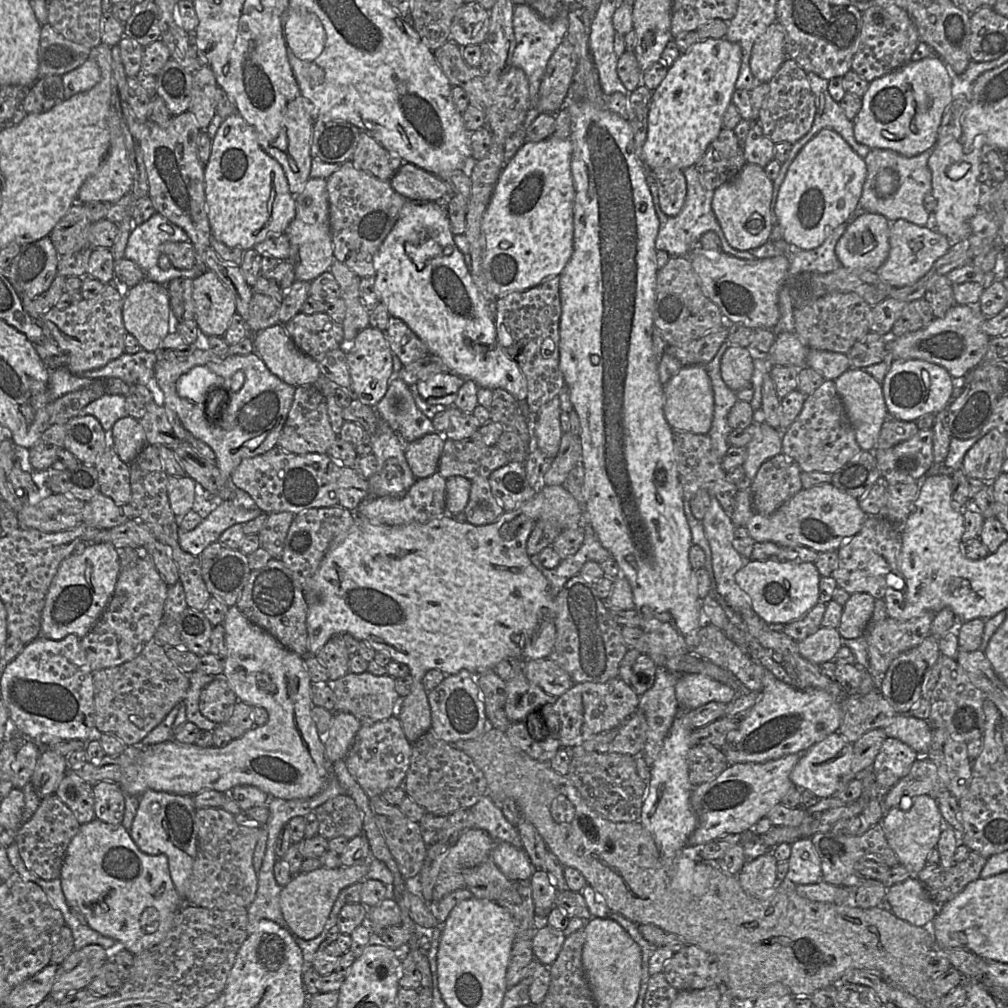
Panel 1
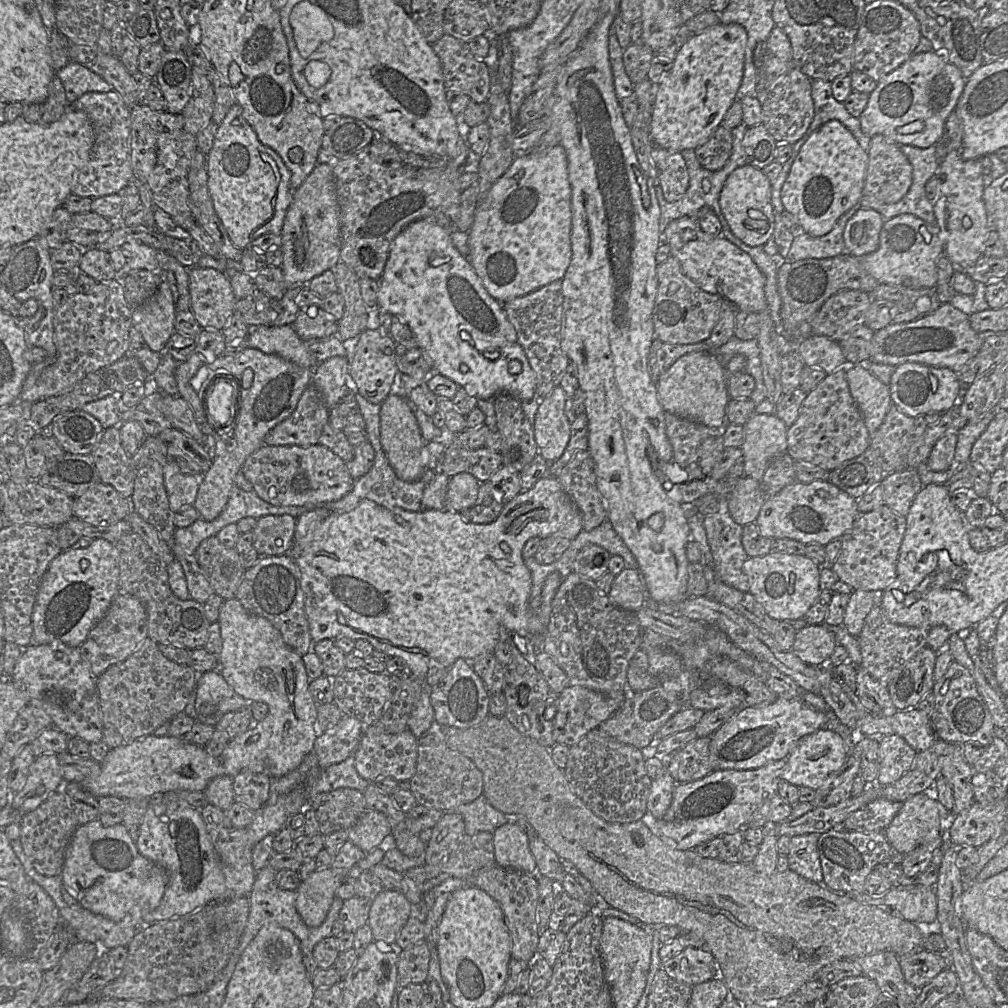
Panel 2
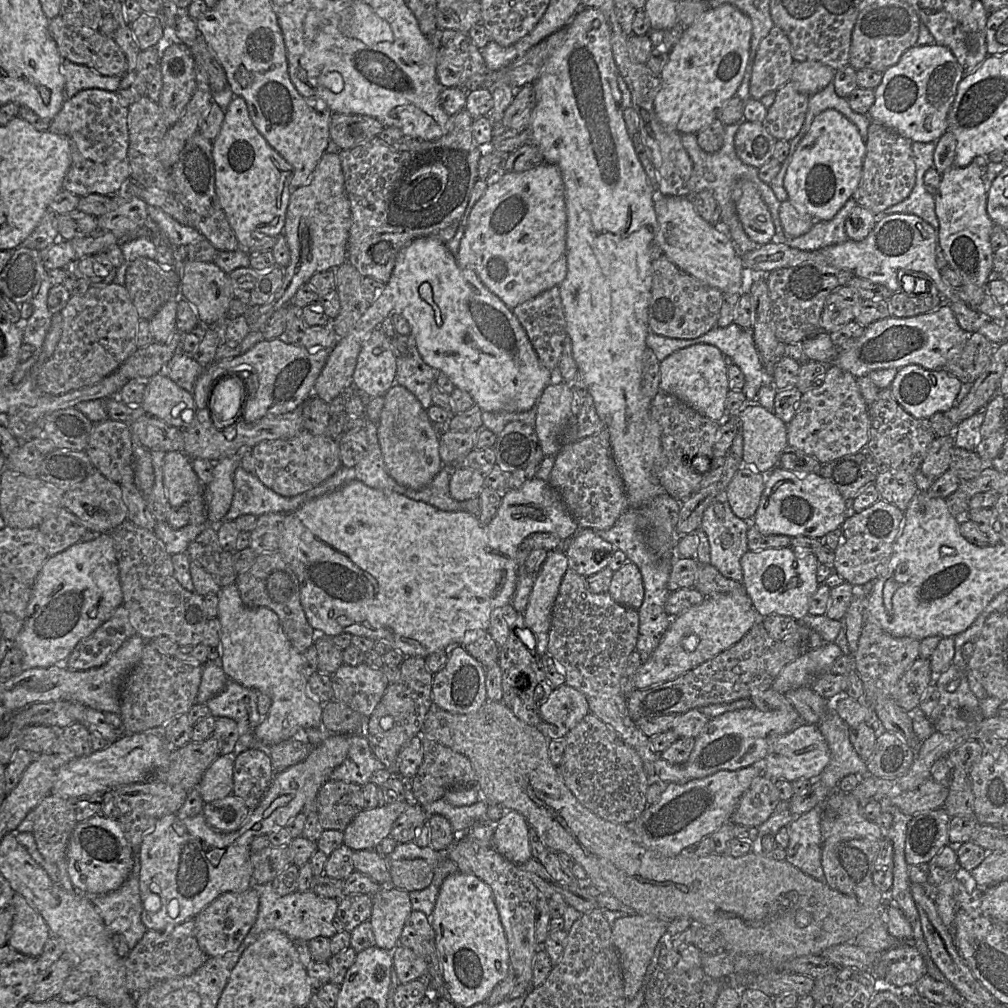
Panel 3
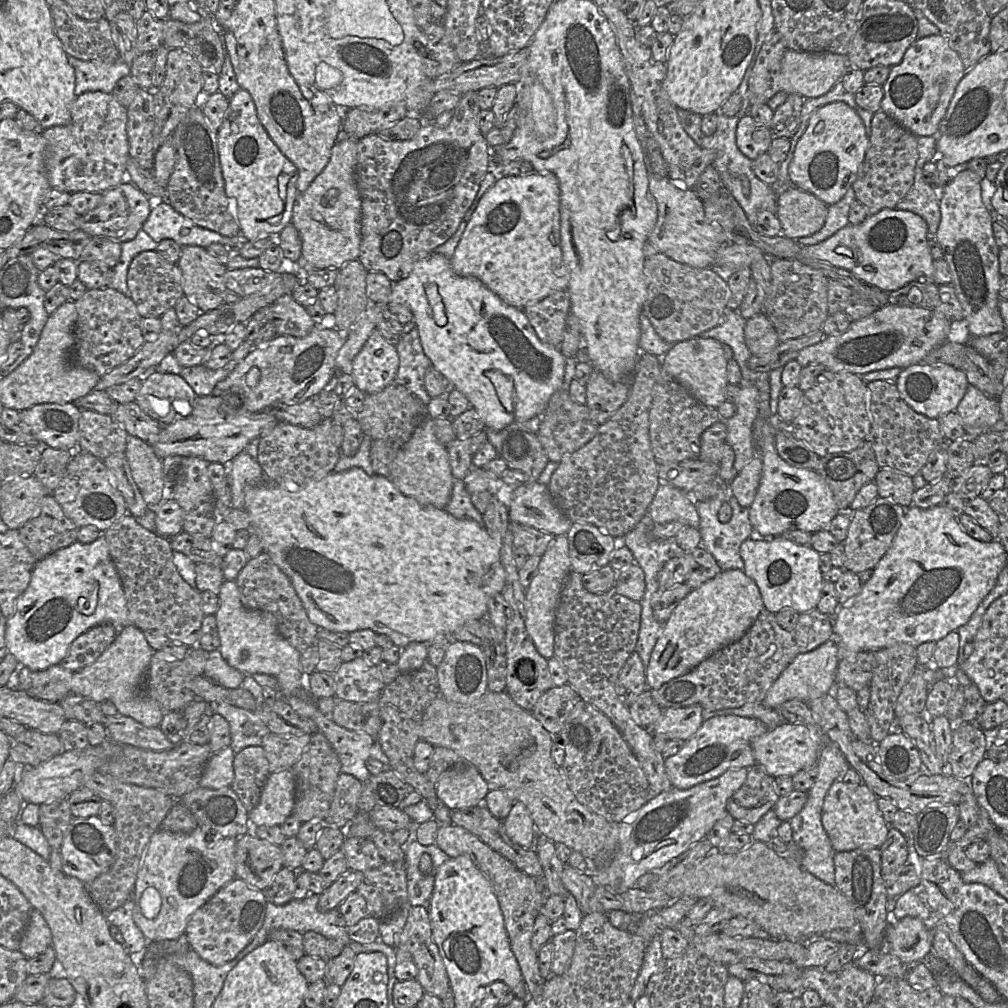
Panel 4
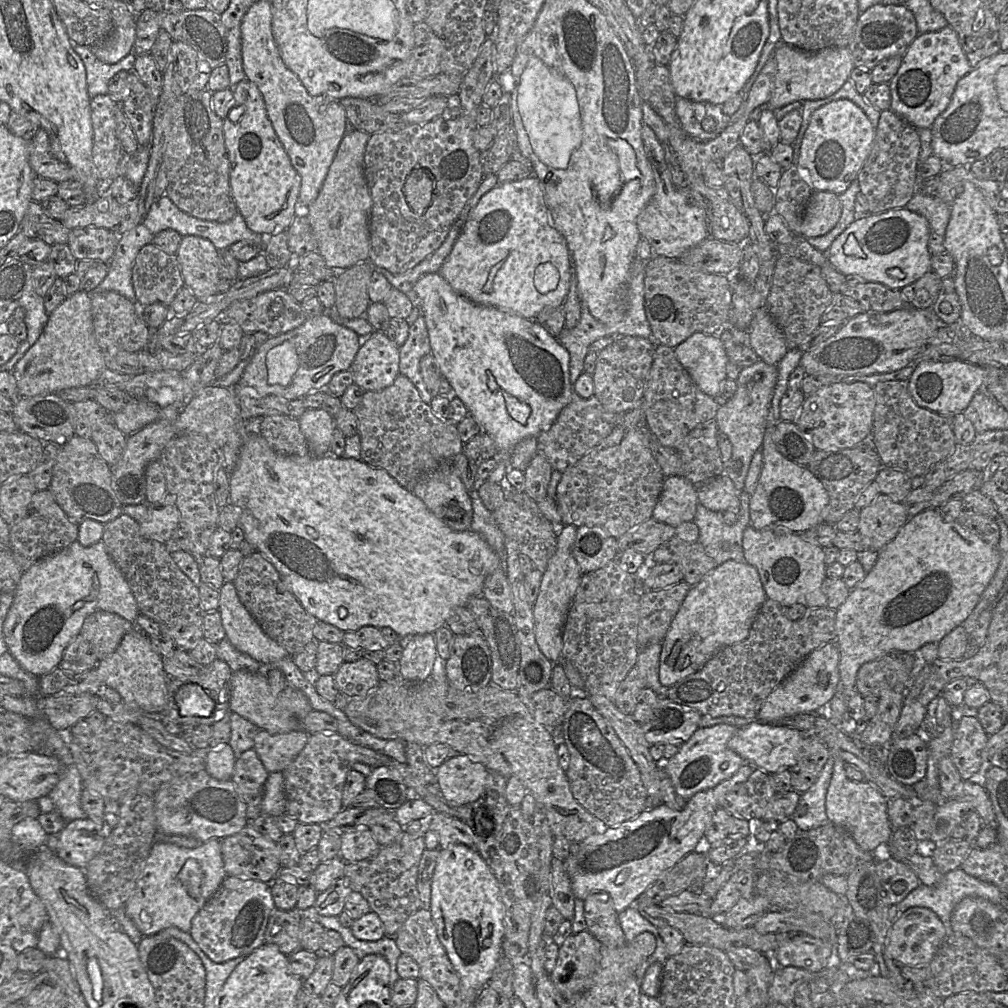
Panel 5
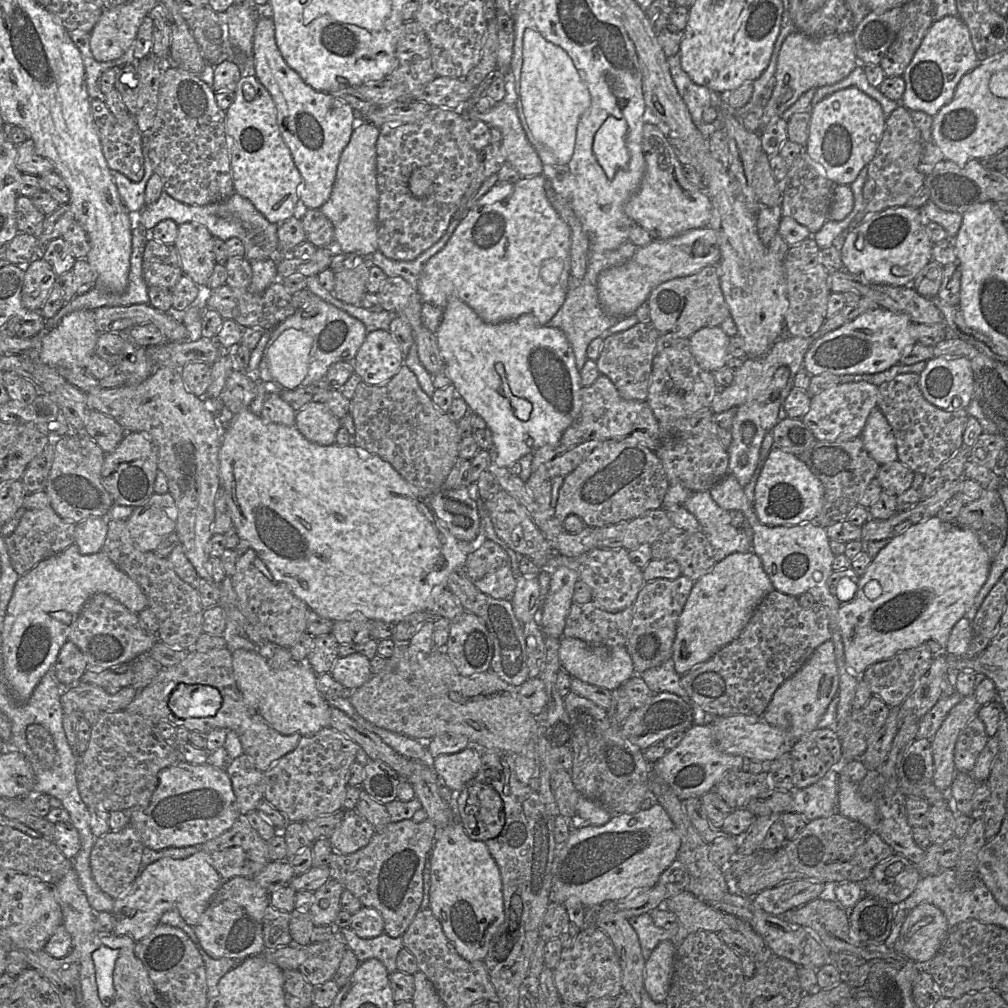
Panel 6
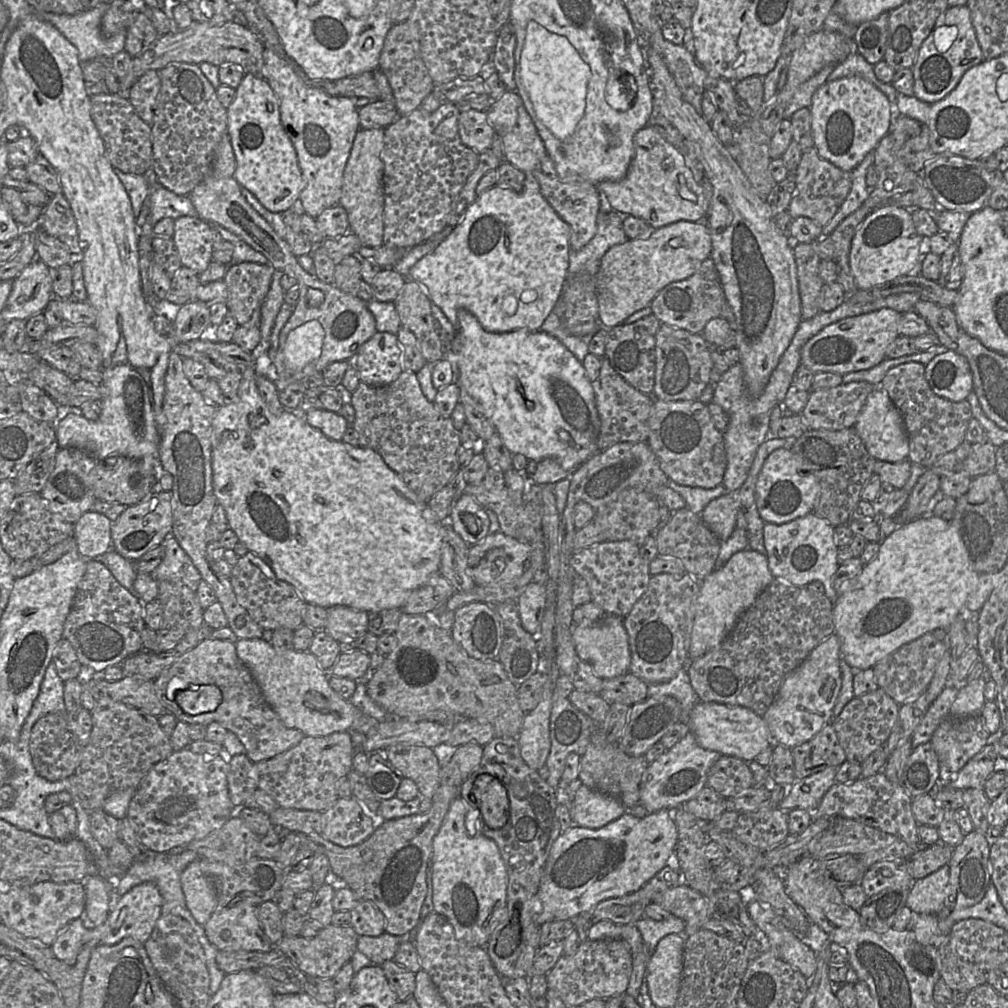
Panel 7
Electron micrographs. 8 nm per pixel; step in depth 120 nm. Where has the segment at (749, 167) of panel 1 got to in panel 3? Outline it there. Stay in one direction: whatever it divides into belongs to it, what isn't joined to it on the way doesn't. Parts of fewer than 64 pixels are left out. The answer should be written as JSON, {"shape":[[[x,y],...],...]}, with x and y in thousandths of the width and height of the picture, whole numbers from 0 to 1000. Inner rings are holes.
{"shape":[[[743,179],[733,180],[726,196],[732,216],[743,237],[752,243],[765,240],[769,233],[769,225],[750,184]]]}

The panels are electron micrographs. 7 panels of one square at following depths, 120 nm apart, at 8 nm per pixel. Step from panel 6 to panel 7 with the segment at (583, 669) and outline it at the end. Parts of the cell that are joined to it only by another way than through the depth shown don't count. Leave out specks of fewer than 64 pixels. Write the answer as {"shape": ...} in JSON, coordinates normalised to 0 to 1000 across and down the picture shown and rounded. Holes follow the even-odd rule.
{"shape":[[[602,609],[598,614],[584,621],[568,620],[566,629],[573,651],[587,661],[593,672],[603,674],[625,667],[626,648],[619,612]]]}

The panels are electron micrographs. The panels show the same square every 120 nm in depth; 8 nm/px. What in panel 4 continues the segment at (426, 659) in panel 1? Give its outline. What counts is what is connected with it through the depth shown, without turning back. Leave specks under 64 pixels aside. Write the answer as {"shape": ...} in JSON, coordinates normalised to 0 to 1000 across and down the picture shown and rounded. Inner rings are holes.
{"shape":[[[350,463],[343,467],[339,468],[331,468],[329,467],[322,473],[314,476],[310,476],[302,480],[298,483],[296,487],[289,488],[286,487],[283,483],[278,482],[277,480],[274,480],[272,478],[269,478],[266,475],[263,475],[263,478],[258,479],[253,482],[249,482],[245,485],[243,489],[243,496],[242,496],[242,505],[246,508],[248,515],[249,515],[249,528],[255,529],[255,531],[258,533],[260,542],[261,542],[261,548],[264,548],[271,558],[286,571],[288,574],[296,592],[301,598],[301,601],[305,607],[307,615],[315,621],[316,623],[320,623],[329,627],[351,627],[354,625],[359,624],[367,624],[371,626],[373,629],[382,629],[388,633],[391,640],[394,640],[398,643],[401,643],[408,637],[419,637],[426,639],[430,635],[432,635],[437,630],[447,630],[449,627],[451,627],[455,622],[460,620],[462,617],[466,615],[479,615],[480,613],[483,613],[484,608],[484,595],[485,593],[490,590],[491,588],[498,588],[498,585],[501,580],[501,565],[497,559],[496,555],[496,538],[494,536],[491,536],[484,526],[481,524],[480,521],[477,521],[473,519],[472,517],[468,515],[454,515],[442,508],[439,505],[432,504],[429,501],[421,501],[417,500],[413,495],[409,493],[405,493],[400,491],[388,478],[388,476],[382,472],[371,470],[371,471],[365,471],[360,465],[356,463]],[[534,477],[510,484],[504,503],[506,518],[554,532],[563,530],[567,518],[551,500],[543,481]]]}

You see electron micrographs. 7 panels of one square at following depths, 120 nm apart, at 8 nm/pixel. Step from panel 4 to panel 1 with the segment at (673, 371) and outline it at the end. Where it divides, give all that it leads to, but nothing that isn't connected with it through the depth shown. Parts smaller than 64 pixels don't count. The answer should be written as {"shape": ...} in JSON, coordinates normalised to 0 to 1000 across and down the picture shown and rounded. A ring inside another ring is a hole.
{"shape":[[[697,362],[677,363],[673,371],[660,382],[659,412],[667,427],[701,431],[706,422],[708,390],[705,377]]]}

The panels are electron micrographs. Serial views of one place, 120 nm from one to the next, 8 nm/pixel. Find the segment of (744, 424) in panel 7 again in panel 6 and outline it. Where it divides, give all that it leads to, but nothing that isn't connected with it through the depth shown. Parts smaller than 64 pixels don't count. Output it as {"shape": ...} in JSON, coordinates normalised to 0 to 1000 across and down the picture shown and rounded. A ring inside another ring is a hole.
{"shape":[[[779,330],[758,352],[739,356],[737,361],[727,368],[728,375],[723,383],[712,383],[712,389],[705,400],[707,410],[716,410],[726,404],[731,405],[726,419],[726,438],[722,444],[722,468],[730,473],[737,484],[743,479],[752,462],[759,432],[773,418],[773,404],[778,400],[785,386],[789,384],[788,374],[797,363],[798,352],[807,340],[807,334],[808,332],[804,334],[784,333]],[[740,418],[745,418],[750,423],[750,430],[744,440],[740,440],[737,437],[736,424]],[[736,450],[742,452],[740,461],[735,461],[733,458]]]}

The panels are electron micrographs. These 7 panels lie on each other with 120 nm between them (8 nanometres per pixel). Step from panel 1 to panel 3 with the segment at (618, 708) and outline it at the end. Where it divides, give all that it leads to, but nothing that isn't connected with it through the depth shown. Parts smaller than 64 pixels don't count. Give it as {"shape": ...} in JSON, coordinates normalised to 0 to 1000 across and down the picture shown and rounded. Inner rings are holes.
{"shape":[[[560,678],[551,683],[537,699],[534,723],[545,734],[560,733],[583,707],[585,704],[581,691]]]}

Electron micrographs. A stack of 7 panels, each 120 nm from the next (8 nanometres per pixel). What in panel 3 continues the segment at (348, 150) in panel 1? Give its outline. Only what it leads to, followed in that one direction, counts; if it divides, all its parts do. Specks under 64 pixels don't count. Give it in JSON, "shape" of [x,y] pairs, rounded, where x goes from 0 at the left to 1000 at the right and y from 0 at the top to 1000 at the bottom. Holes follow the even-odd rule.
{"shape":[[[330,112],[327,140],[337,149],[346,149],[374,136],[382,126],[375,118],[365,114]]]}

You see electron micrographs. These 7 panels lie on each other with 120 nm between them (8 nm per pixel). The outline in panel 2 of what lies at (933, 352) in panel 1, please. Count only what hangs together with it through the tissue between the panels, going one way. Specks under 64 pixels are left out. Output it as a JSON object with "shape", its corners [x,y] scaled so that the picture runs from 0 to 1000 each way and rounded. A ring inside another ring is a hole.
{"shape":[[[941,301],[927,310],[898,320],[883,320],[867,329],[863,358],[891,363],[906,359],[927,364],[939,364],[950,370],[975,341],[975,333],[966,328],[961,313]]]}

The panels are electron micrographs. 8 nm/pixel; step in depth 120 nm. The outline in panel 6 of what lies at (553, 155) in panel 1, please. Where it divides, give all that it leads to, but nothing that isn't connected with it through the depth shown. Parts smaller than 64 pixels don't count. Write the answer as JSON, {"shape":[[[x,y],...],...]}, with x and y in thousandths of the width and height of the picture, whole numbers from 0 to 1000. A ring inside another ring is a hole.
{"shape":[[[539,174],[517,177],[510,183],[492,183],[480,192],[457,218],[442,243],[430,253],[420,264],[415,278],[415,290],[420,301],[426,301],[438,308],[445,295],[454,295],[464,303],[482,322],[493,323],[499,318],[511,317],[518,313],[528,313],[537,323],[542,323],[559,303],[564,286],[566,229],[562,220],[555,214],[542,193],[542,178]]]}

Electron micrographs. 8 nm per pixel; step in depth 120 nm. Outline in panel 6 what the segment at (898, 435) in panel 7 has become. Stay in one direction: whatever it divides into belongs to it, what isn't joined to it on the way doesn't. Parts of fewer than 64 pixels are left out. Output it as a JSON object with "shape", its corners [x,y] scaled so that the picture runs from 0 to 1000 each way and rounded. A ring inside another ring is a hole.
{"shape":[[[871,404],[864,408],[854,435],[862,451],[872,461],[891,456],[886,427]]]}

